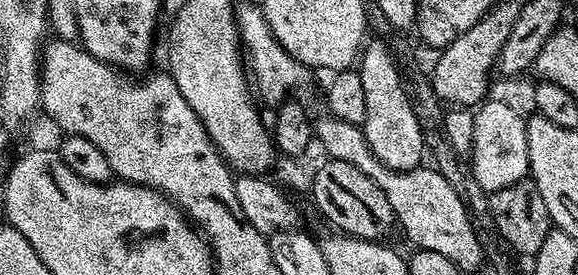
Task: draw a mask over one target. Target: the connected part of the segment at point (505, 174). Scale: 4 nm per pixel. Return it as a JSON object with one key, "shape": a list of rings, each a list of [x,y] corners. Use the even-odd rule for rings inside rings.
{"shape":[[[486,99],[473,112],[475,118],[475,142],[471,153],[473,180],[485,194],[503,190],[529,176],[526,117],[520,116],[511,105],[493,99]]]}

